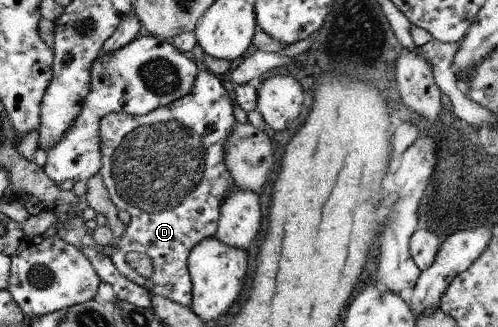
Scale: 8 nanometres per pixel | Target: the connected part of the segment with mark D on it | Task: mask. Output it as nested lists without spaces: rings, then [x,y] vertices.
[[[201,65],[191,92],[175,102],[161,106],[145,116],[111,112],[99,120],[99,173],[113,206],[118,211],[129,212],[131,217],[125,234],[114,246],[117,250],[113,254],[127,254],[131,251],[149,256],[153,266],[153,274],[149,277],[153,286],[149,288],[149,292],[170,298],[184,307],[190,307],[192,302],[192,282],[187,270],[187,258],[203,238],[216,236],[221,204],[234,186],[225,164],[225,144],[229,138],[227,134],[238,122],[233,115],[234,104],[222,78]]]

